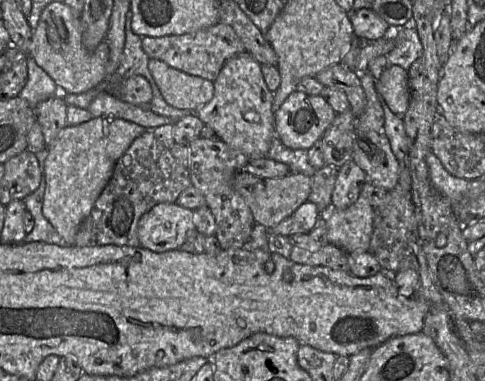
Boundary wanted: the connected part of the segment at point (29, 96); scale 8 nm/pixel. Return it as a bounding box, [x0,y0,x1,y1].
[19,57,57,109]

